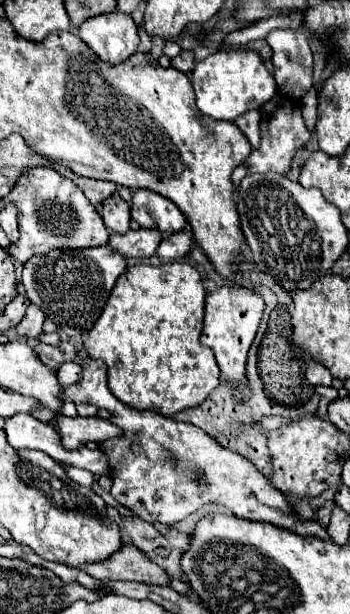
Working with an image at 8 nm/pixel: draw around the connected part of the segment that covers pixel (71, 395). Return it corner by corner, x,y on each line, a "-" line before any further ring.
62,342
58,348
40,344
34,348
44,364
58,370
64,360
74,360
82,366
84,376
82,384
72,384
60,392
62,400
94,404
112,412
112,422
124,430
124,438
106,440
100,444
100,450
110,460
110,476
114,480
110,494
122,506
130,508
136,516
146,522
162,522
174,526
188,514
196,512
202,504
218,502
238,518
268,522
286,530
292,530
300,536
314,536
320,540
330,540
328,530
318,520
304,520
298,512
292,510
288,500
280,490
276,490
270,480
250,464
244,456
230,452
220,446
204,430
188,424
164,418
156,412
138,412
124,402
120,402
108,388
108,368
100,360
80,358
68,342

